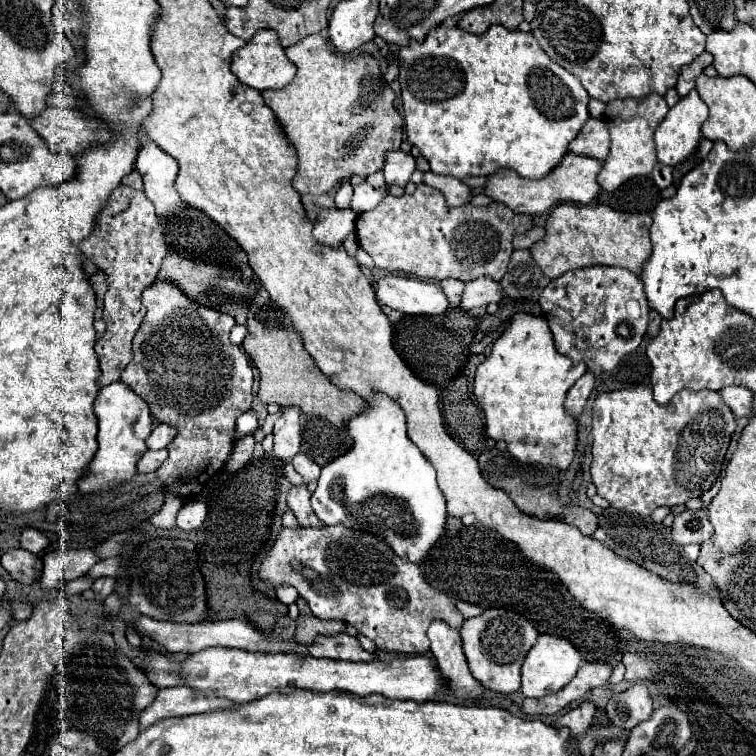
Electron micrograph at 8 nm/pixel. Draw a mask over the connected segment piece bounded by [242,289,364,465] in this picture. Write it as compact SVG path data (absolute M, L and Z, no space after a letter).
M256 291L256 297L248 305L248 335L242 343L260 371L258 397L264 405L278 403L282 407L296 405L302 409L302 451L318 465L326 465L328 459L342 455L350 449L350 437L346 435L346 423L354 413L364 411L364 399L354 391L338 389L304 351L300 335L292 329L290 319L280 307L268 299L268 293Z

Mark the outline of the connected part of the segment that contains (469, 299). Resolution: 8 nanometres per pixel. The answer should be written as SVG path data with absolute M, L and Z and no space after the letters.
M478 277L470 283L466 283L466 289L460 299L460 309L470 311L476 307L486 307L488 303L498 303L502 299L502 289L498 283L486 277Z

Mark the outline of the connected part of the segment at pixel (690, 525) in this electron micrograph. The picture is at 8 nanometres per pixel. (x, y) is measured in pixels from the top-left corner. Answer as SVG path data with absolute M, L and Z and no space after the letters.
M706 509L696 511L682 511L676 515L672 523L672 537L678 545L690 545L690 543L704 543L712 537L712 523L708 521Z

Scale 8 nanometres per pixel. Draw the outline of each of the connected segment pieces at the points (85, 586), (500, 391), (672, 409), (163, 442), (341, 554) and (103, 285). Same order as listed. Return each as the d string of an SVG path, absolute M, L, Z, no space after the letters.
M82 576L69 582L61 593L64 597L68 598L72 595L77 595L85 590L91 589L92 584L92 579L87 576Z
M514 315L510 327L476 369L474 395L486 417L486 435L494 441L506 441L510 455L522 463L568 469L578 437L574 421L564 411L564 397L584 373L584 363L574 367L570 357L554 349L552 331L542 317Z
M648 387L600 393L592 407L592 481L598 487L598 495L608 499L612 507L638 513L642 517L652 515L652 511L660 505L684 505L688 499L700 497L708 491L720 475L734 429L734 415L722 403L720 395L710 389L684 389L674 395L666 407L652 399L652 389Z
M160 423L158 427L152 429L150 437L146 439L146 447L148 447L148 449L164 449L174 437L176 437L176 429Z
M322 527L322 529L300 529L300 533L294 533L290 529L282 529L274 547L270 549L268 557L264 559L260 567L262 579L272 583L276 589L282 583L288 583L298 589L300 597L306 599L312 613L318 619L340 619L358 629L364 637L376 643L378 649L384 651L396 651L396 653L410 653L410 655L424 655L428 653L428 637L426 629L430 625L430 619L442 619L450 623L452 627L458 627L458 623L464 621L456 605L450 597L444 593L438 593L426 579L422 577L420 569L406 559L394 555L386 543L378 541L370 533L354 531L348 527Z
M102 271L96 272L90 278L90 284L92 285L96 295L96 305L99 309L104 307L104 295L107 290L107 277Z

